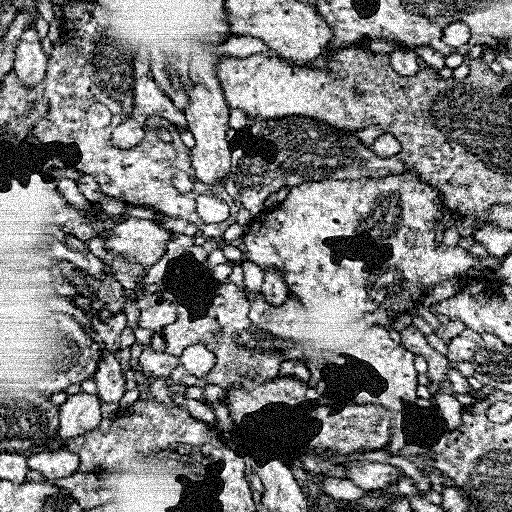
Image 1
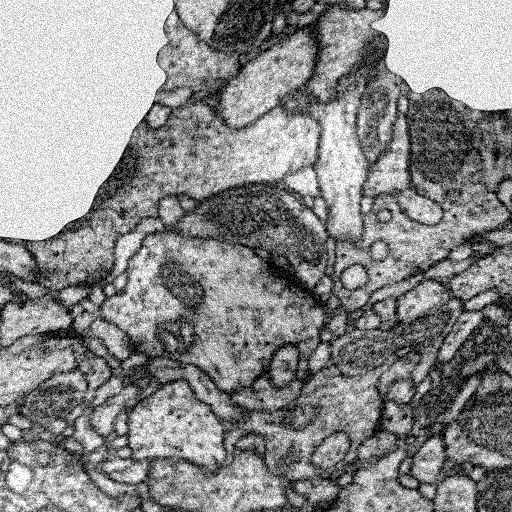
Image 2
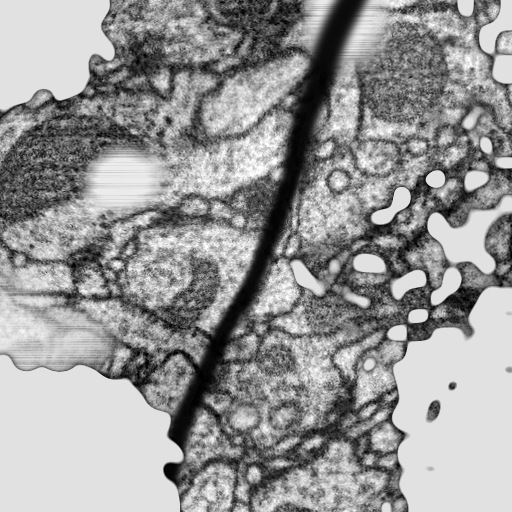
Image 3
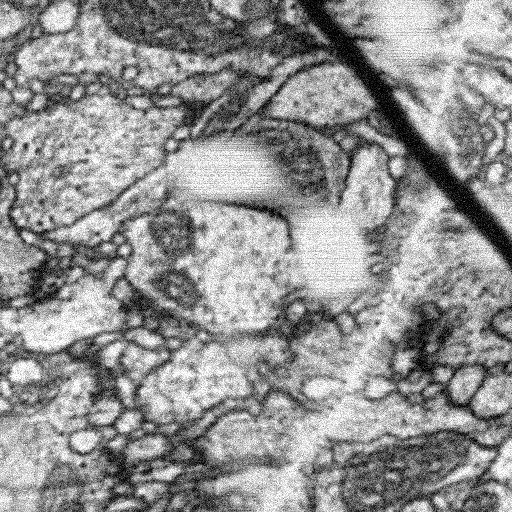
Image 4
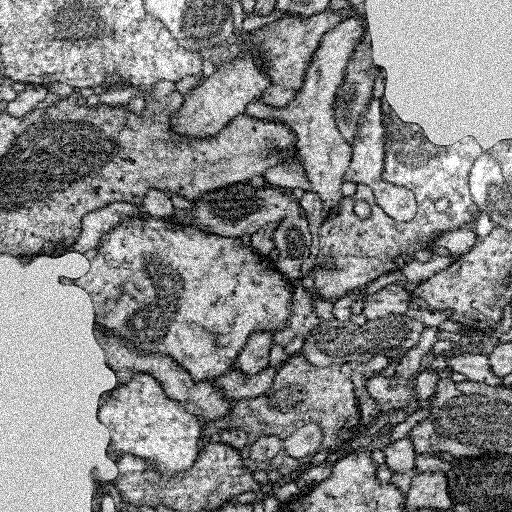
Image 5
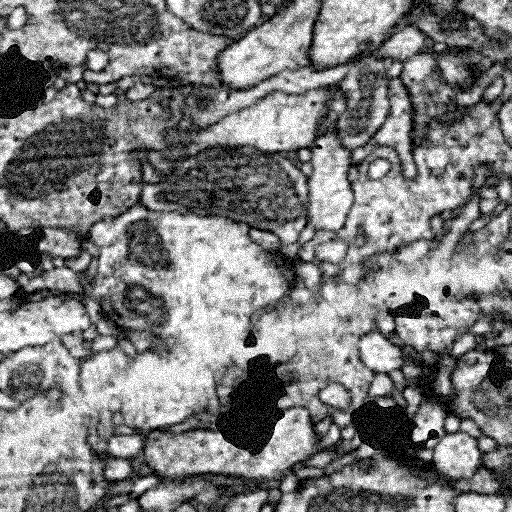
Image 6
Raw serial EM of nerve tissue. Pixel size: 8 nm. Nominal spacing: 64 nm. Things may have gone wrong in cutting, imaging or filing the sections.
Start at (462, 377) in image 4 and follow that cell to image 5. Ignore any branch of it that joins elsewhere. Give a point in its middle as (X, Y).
(400, 456)

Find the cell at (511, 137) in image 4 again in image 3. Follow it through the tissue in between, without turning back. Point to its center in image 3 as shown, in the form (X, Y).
(506, 49)

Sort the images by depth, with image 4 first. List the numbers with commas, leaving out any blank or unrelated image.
4, 6, 1, 2, 5, 3

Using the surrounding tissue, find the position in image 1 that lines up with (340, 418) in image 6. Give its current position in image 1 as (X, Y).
(192, 374)

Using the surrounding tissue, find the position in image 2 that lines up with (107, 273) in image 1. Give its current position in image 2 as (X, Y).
(451, 329)

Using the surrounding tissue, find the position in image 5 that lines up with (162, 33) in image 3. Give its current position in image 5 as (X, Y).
(134, 52)

